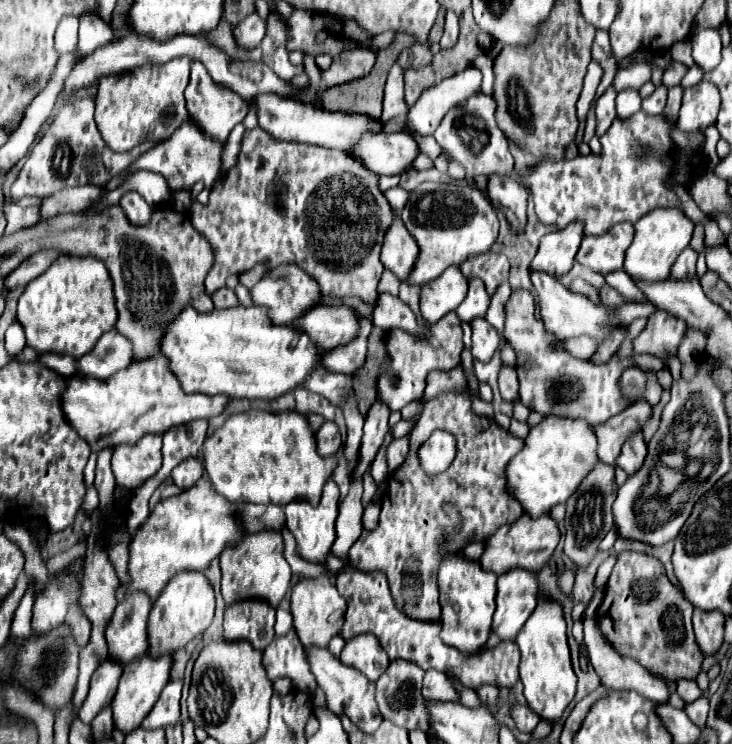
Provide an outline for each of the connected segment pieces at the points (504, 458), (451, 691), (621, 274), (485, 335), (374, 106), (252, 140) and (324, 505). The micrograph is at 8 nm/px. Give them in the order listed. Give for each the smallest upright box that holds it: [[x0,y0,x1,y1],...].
[[348,392,524,620],[422,672,460,702],[604,268,646,302],[471,320,501,363],[322,32,416,118],[190,128,396,304],[284,478,340,560]]

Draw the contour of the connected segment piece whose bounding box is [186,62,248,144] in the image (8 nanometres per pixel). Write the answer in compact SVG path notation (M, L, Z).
M192 64L192 74L190 74L190 84L186 88L186 106L188 106L188 114L190 120L212 140L224 144L228 140L228 134L232 132L232 128L236 124L240 124L246 114L248 114L248 104L246 100L242 100L240 96L234 96L234 92L230 88L224 88L220 84L216 84L206 68L202 64Z

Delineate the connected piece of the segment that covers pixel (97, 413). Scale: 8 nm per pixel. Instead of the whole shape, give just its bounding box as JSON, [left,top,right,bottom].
[60,354,228,451]

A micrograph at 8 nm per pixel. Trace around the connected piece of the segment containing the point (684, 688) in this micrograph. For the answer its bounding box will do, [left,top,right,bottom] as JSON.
[678,680,702,702]

